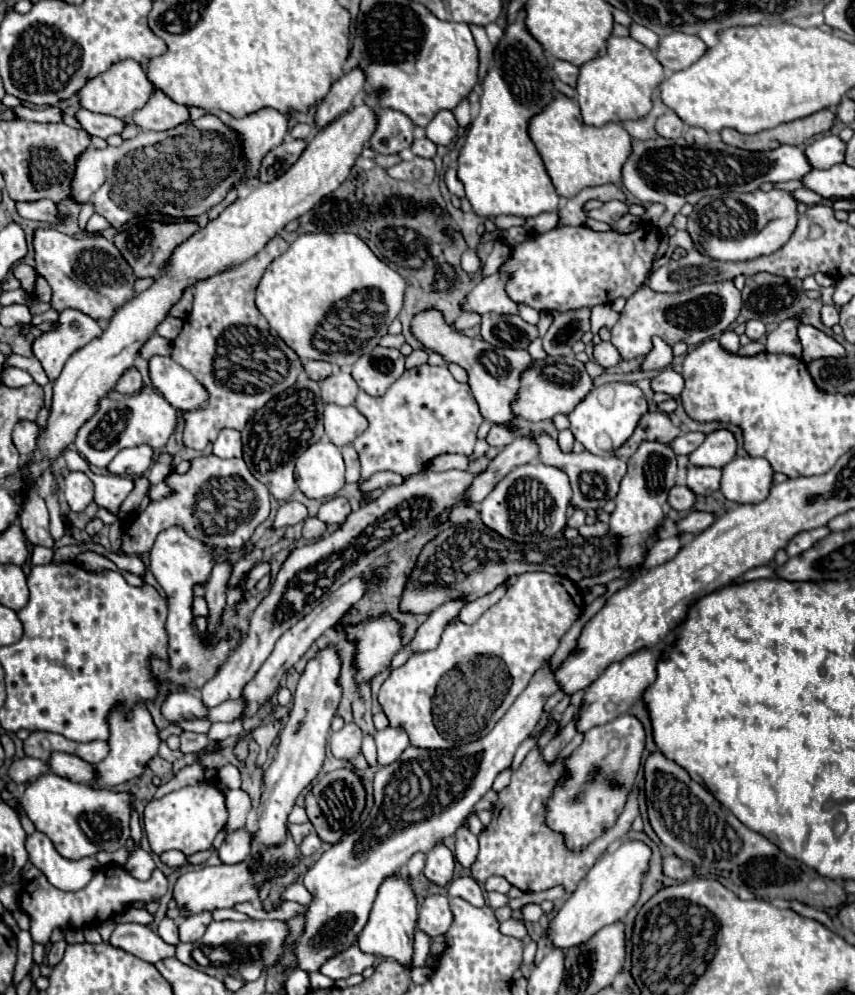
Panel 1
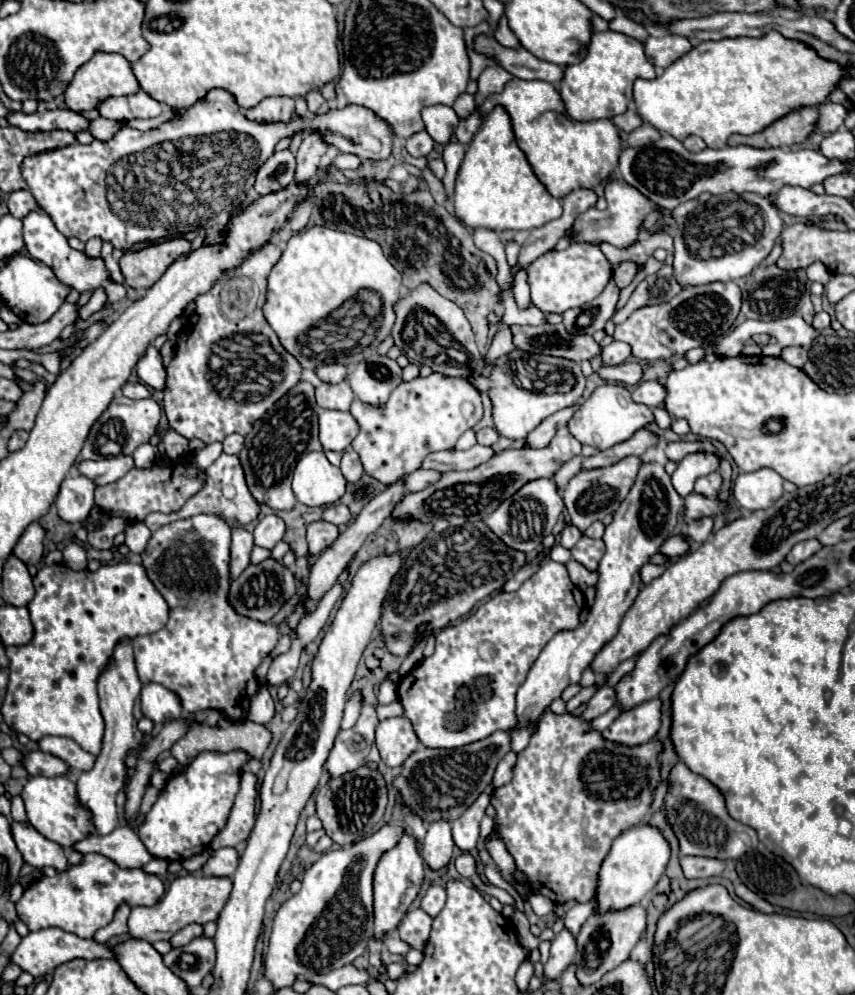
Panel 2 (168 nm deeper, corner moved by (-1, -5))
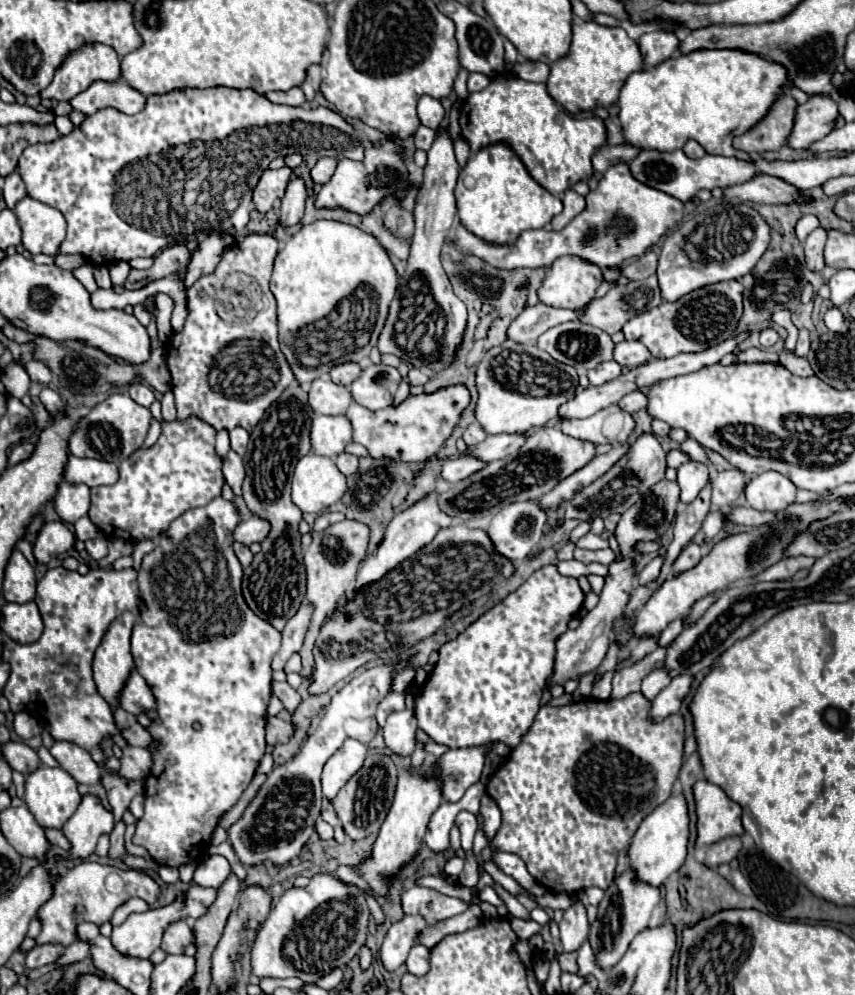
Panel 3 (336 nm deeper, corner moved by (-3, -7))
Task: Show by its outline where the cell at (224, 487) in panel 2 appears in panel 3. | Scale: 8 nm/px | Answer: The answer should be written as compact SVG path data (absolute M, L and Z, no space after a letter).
M230 450L228 456L224 458L222 472L224 472L226 482L232 488L232 492L236 496L240 496L242 494L242 482L244 482L244 464L242 464L242 458L234 450Z

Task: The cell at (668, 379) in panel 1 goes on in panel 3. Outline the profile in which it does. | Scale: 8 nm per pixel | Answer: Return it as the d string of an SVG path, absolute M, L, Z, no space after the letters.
M630 392L630 394L626 394L620 402L618 402L618 406L622 408L622 410L626 410L626 412L638 412L638 410L644 410L646 408L646 396L642 394L642 392Z

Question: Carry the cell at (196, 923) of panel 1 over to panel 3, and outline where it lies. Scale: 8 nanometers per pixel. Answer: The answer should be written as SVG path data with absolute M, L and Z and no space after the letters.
M178 920L178 922L172 922L166 930L164 930L164 936L162 936L162 950L166 954L182 954L184 948L188 944L192 944L192 928L188 926L188 922L184 920Z

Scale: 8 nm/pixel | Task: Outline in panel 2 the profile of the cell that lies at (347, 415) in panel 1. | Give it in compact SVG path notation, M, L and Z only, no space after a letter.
M320 410L320 442L324 450L344 452L358 436L360 426L350 412Z

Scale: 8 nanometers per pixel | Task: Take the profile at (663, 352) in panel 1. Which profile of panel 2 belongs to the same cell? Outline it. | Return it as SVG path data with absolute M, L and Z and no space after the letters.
M628 360L620 366L604 366L598 370L598 374L610 382L622 382L626 386L636 386L640 384L644 376L644 368L636 360Z

